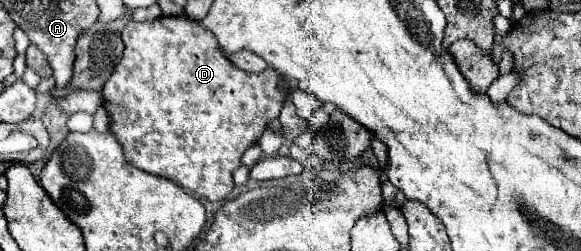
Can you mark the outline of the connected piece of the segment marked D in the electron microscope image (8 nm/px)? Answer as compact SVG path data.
M160 16L152 22L130 22L124 28L122 42L122 60L108 78L102 96L104 108L110 114L112 134L124 146L128 162L150 174L170 178L178 186L208 200L226 198L234 188L232 172L240 166L242 154L258 142L260 132L282 110L282 92L278 90L280 74L272 68L262 74L238 70L224 58L214 36L188 18Z

